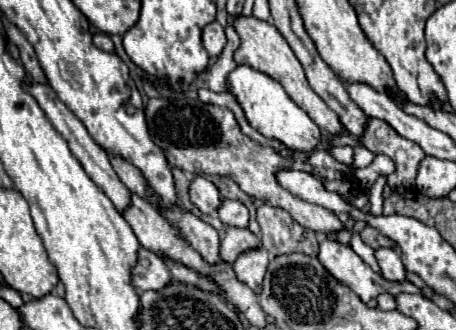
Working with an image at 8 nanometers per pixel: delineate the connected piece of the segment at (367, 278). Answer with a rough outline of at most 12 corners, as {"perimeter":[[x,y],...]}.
{"perimeter":[[320,240],[318,260],[366,302],[382,292],[421,293],[388,282],[350,246]]}

